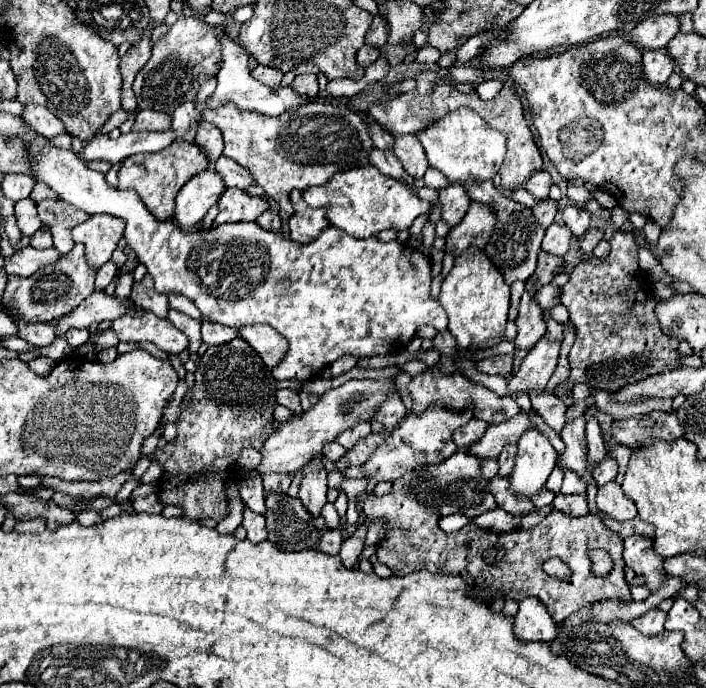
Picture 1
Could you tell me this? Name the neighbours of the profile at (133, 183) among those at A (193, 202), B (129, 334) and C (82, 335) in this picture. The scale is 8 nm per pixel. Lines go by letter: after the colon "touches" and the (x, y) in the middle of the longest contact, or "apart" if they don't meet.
A: touches (181, 188)
B: apart
C: apart

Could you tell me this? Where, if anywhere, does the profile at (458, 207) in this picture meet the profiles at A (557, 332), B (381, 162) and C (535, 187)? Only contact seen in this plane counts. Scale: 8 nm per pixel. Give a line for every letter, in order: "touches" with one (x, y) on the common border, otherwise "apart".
A: apart
B: apart
C: apart

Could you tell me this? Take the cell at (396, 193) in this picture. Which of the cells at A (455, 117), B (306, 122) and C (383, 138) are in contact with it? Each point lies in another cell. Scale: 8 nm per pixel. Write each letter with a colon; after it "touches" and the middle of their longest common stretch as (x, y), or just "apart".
A: apart
B: touches (334, 174)
C: apart

